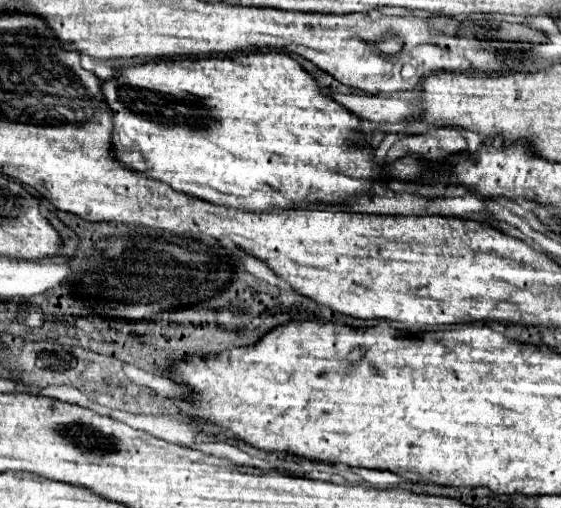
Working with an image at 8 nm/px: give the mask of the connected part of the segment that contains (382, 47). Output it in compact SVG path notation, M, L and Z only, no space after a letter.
M387 37L387 39L379 41L379 51L385 55L395 55L401 51L401 47L403 47L403 41L395 39L395 37Z

